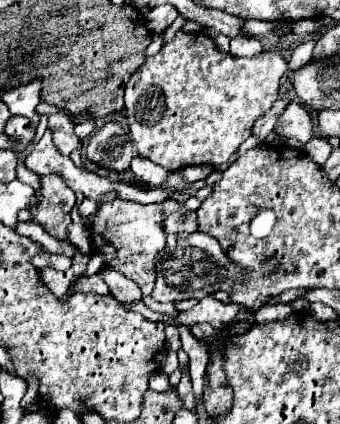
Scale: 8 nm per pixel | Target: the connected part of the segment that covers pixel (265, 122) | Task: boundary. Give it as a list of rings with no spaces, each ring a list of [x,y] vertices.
[[[277,99],[275,101],[275,105],[263,115],[263,117],[259,117],[259,121],[255,123],[255,127],[253,127],[253,135],[257,135],[257,137],[261,137],[261,139],[265,139],[271,131],[273,131],[273,127],[275,127],[275,121],[279,119],[279,113],[283,113],[283,109],[287,109],[287,105],[289,105],[291,101],[283,101],[283,99]]]

